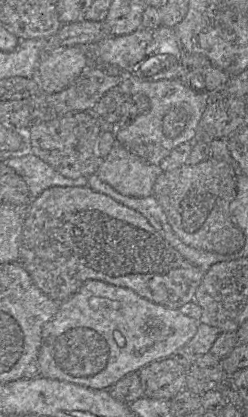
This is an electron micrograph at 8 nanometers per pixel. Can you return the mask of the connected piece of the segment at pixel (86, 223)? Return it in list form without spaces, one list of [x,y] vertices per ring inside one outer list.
[[[51,187],[28,205],[20,241],[19,261],[35,285],[62,303],[88,280],[130,289],[151,302],[179,309],[194,300],[206,270],[185,259],[139,212],[86,187]]]

